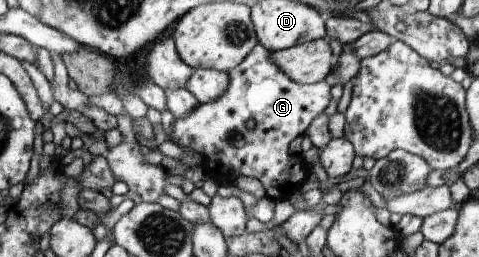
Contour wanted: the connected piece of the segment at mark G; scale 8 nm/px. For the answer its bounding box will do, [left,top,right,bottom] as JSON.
[173,42,329,201]

